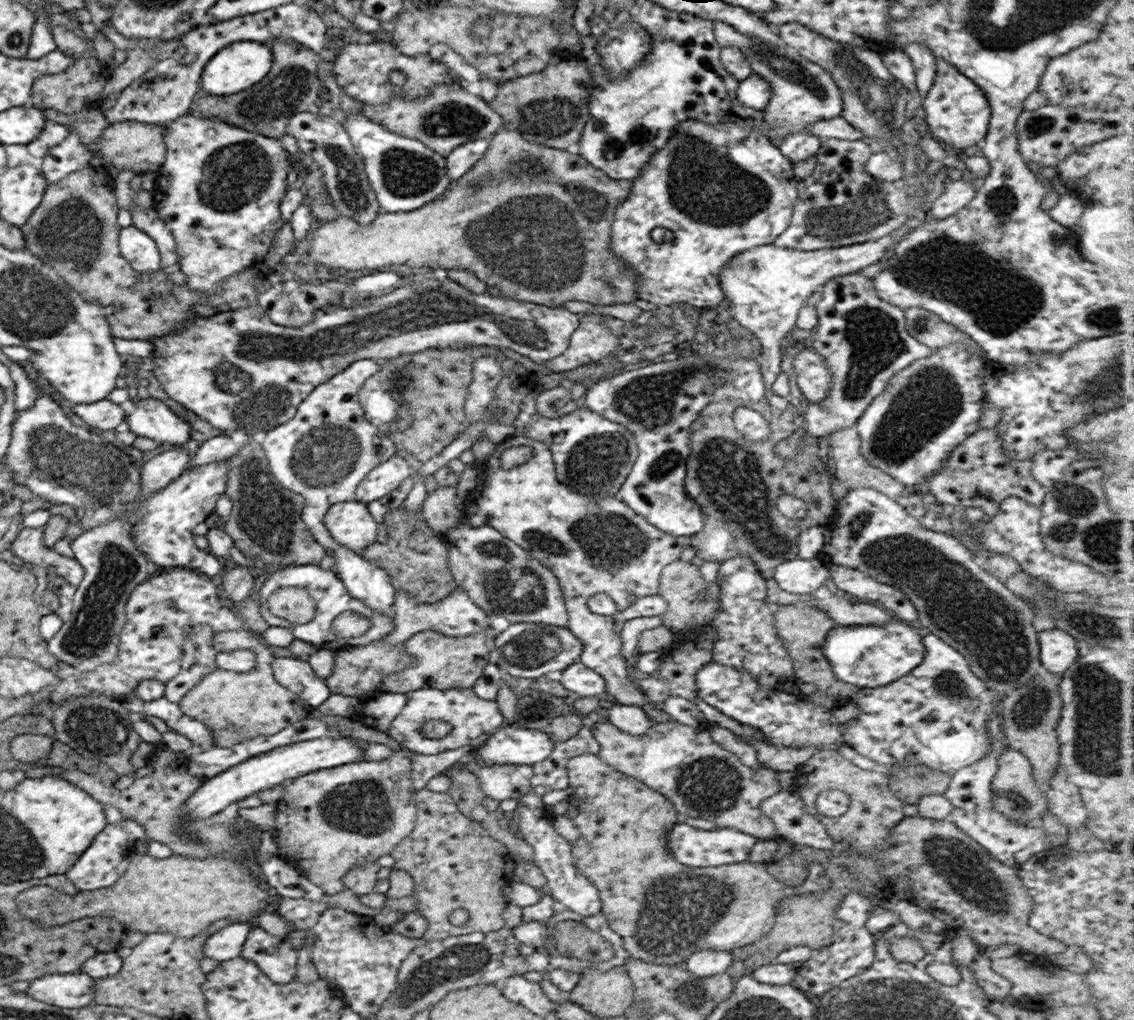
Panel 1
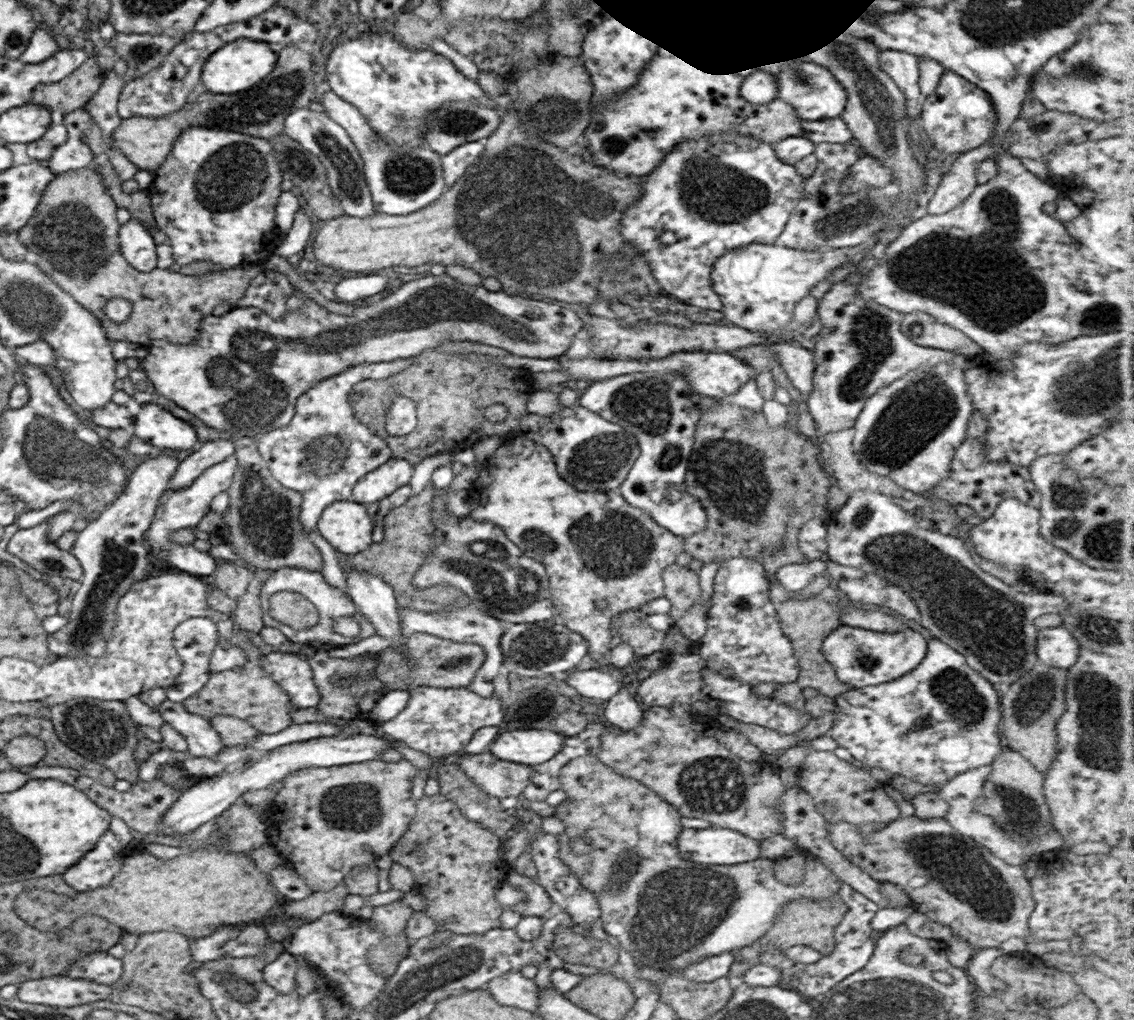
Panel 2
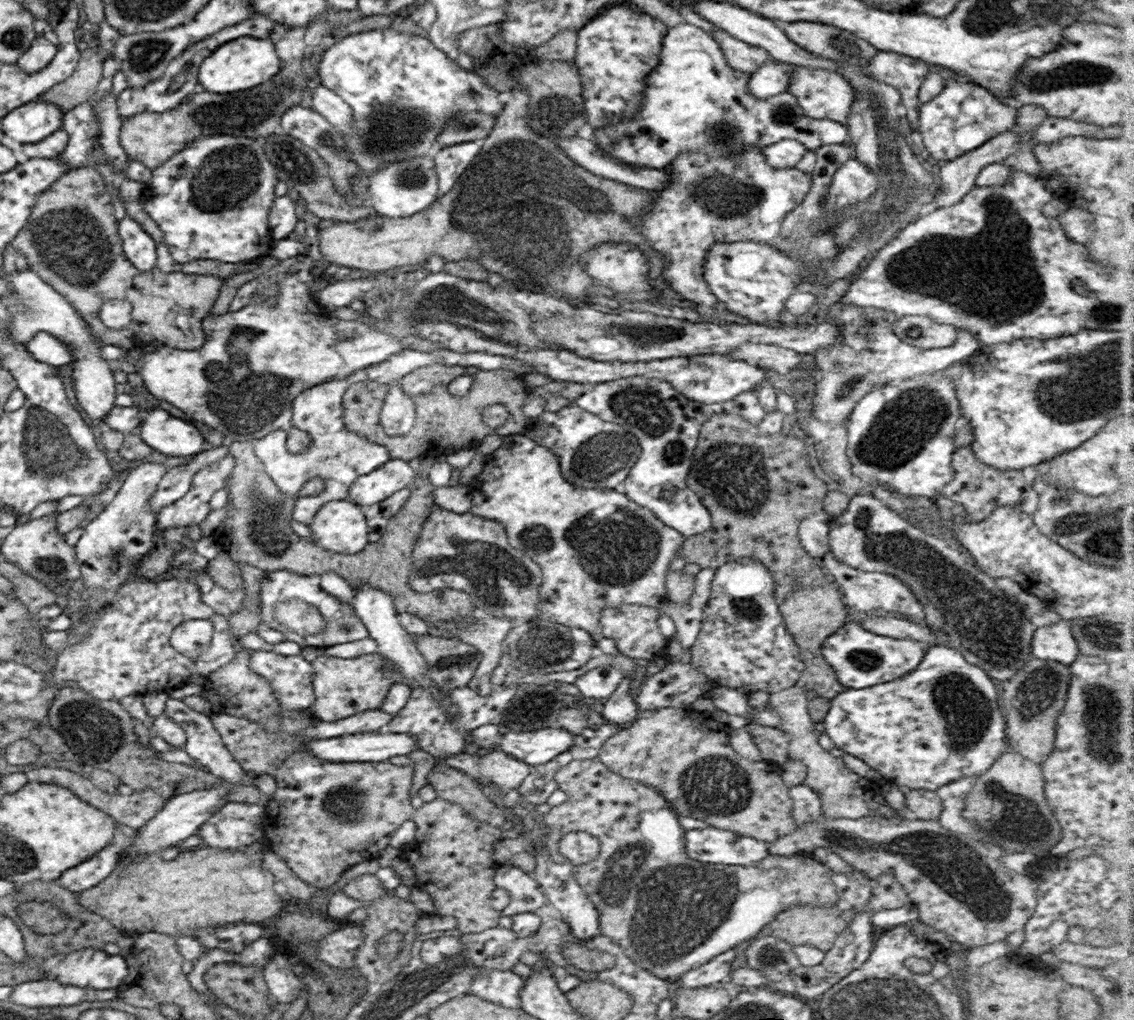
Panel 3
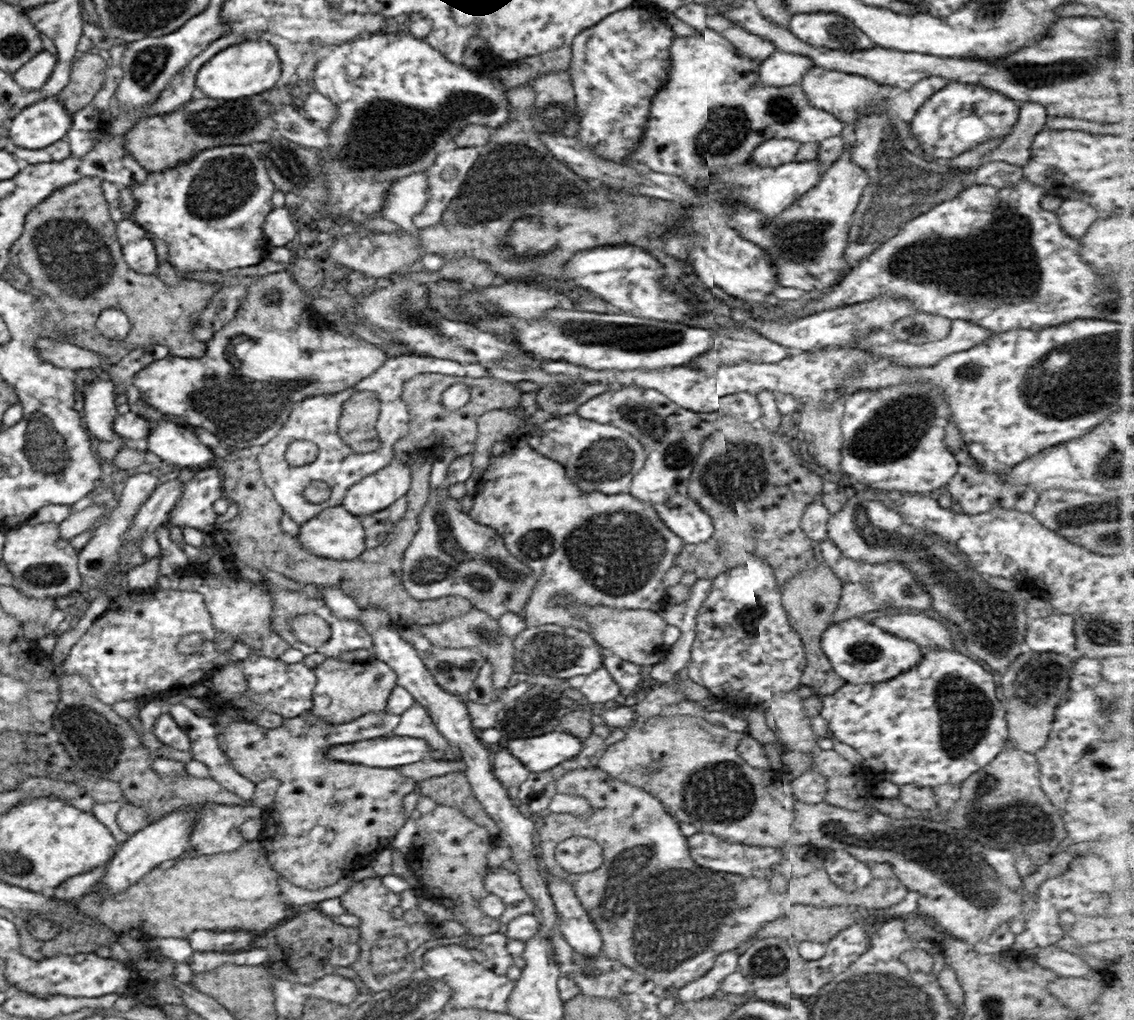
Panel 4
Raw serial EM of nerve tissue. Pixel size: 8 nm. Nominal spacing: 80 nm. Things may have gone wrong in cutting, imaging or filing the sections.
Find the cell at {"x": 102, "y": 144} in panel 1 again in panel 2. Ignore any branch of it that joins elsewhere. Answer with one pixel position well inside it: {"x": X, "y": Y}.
{"x": 259, "y": 111}

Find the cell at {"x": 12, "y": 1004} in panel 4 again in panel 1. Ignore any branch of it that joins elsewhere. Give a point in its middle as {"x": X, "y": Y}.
{"x": 74, "y": 990}

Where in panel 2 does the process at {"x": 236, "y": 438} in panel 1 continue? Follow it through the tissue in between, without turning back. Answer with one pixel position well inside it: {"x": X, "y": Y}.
{"x": 211, "y": 453}

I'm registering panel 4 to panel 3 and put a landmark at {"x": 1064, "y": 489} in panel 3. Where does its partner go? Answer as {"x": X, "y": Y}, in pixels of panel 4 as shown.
{"x": 1063, "y": 483}

